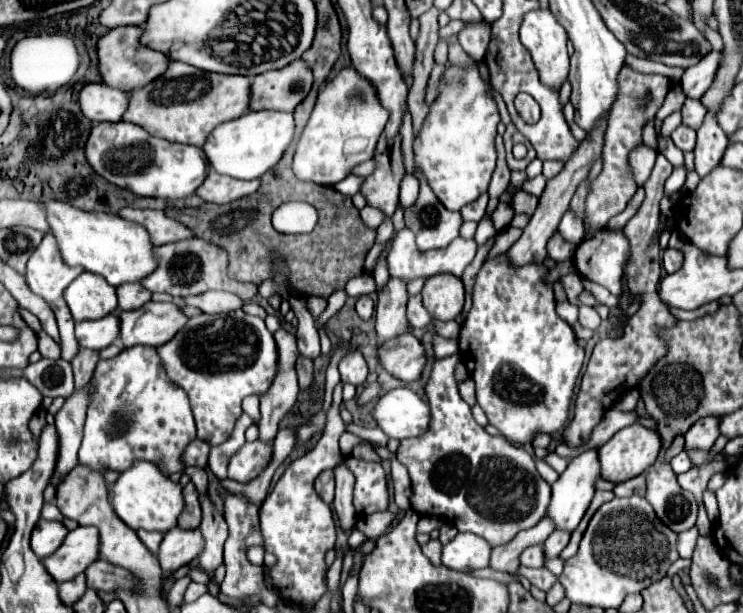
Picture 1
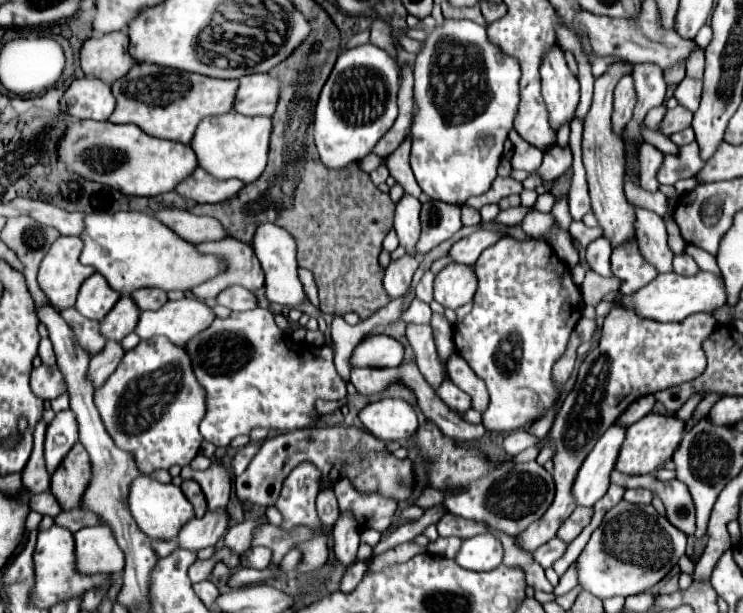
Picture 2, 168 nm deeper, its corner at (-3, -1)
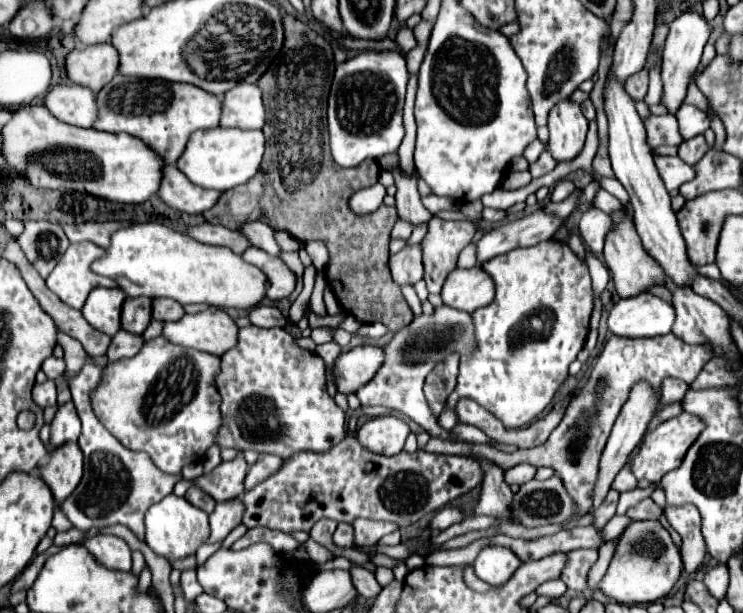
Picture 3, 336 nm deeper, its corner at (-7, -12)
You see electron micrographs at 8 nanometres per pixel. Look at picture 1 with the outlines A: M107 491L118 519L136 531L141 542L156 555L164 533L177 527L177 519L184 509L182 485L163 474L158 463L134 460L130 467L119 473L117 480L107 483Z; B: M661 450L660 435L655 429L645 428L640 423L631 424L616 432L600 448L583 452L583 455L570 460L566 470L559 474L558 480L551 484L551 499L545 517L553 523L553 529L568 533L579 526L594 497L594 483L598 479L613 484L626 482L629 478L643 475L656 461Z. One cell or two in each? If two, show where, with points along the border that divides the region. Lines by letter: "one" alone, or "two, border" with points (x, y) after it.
A: two, border (134, 530), (138, 528), (158, 529), (163, 533)
B: two, border (596, 449), (598, 464), (600, 478)

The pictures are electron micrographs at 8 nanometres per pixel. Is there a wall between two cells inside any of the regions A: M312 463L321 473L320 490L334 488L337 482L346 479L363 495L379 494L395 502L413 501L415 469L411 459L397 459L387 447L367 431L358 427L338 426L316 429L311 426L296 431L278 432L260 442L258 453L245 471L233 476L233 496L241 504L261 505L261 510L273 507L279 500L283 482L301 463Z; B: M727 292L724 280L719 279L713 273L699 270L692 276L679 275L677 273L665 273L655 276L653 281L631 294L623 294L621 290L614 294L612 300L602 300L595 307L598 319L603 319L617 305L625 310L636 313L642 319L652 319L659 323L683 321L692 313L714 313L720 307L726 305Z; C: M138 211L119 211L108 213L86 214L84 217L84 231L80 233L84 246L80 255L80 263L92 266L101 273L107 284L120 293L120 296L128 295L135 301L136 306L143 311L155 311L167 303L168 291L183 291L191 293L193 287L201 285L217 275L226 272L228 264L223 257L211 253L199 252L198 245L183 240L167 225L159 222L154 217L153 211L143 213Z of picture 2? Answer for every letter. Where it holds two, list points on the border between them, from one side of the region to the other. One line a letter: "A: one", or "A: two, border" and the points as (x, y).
A: one
B: one
C: two, border (166, 292), (158, 287), (141, 287), (136, 288), (130, 296)

